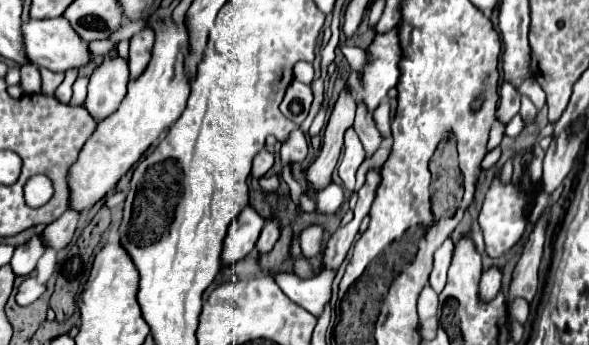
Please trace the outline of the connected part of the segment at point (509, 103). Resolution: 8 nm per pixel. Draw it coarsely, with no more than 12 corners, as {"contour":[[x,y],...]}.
{"contour":[[509,83],[499,89],[499,123],[507,125],[519,113],[519,91]]}

